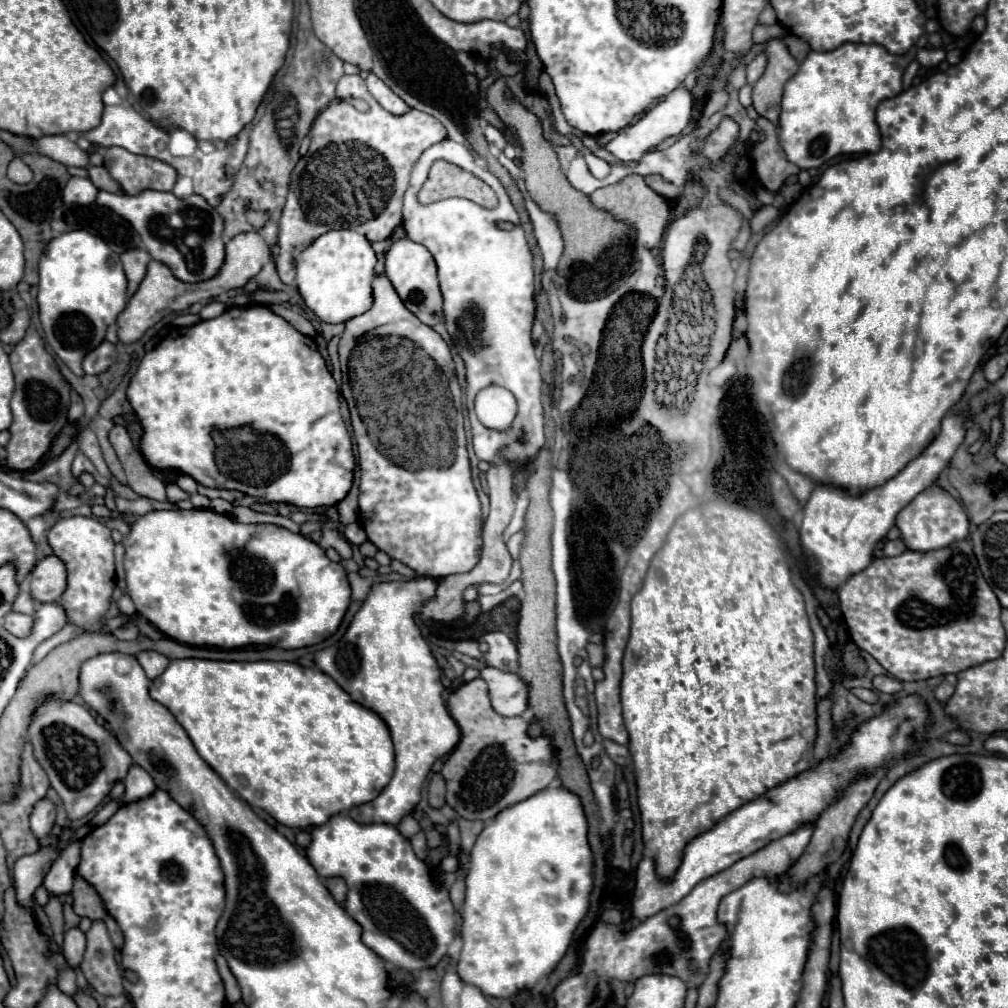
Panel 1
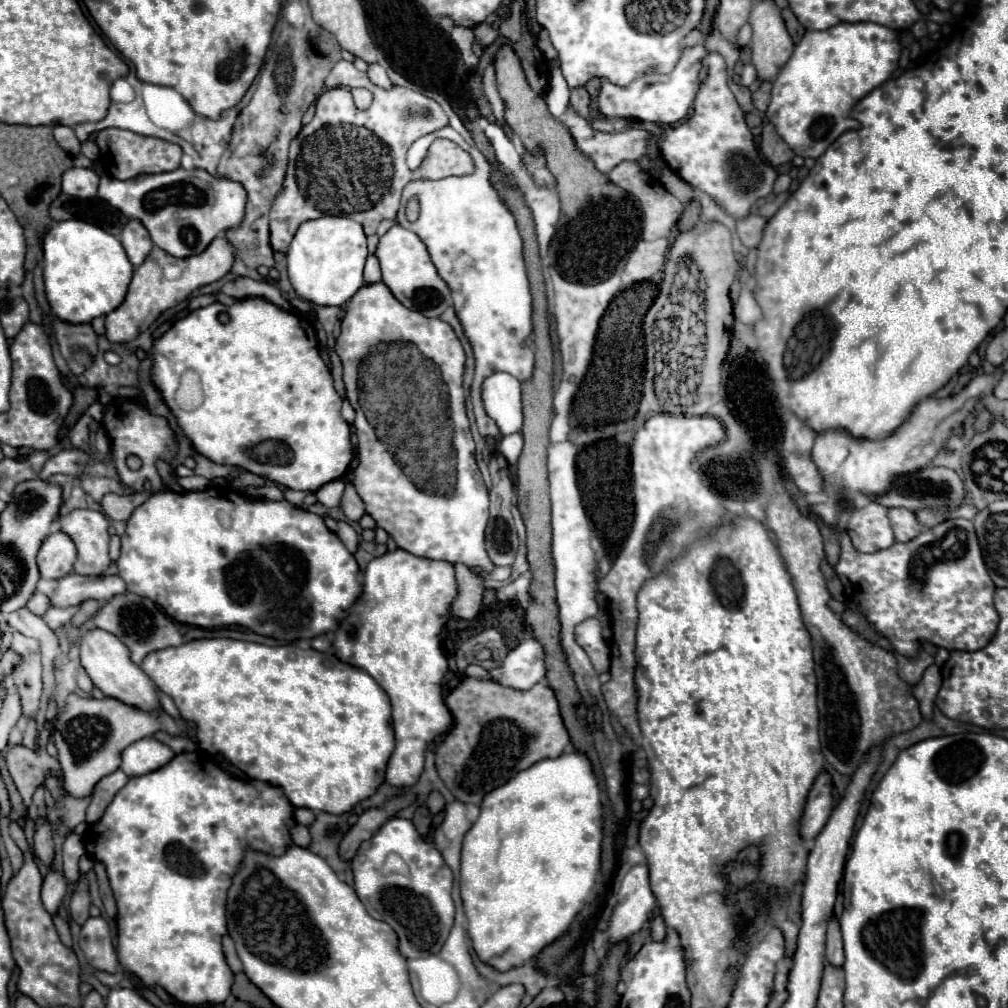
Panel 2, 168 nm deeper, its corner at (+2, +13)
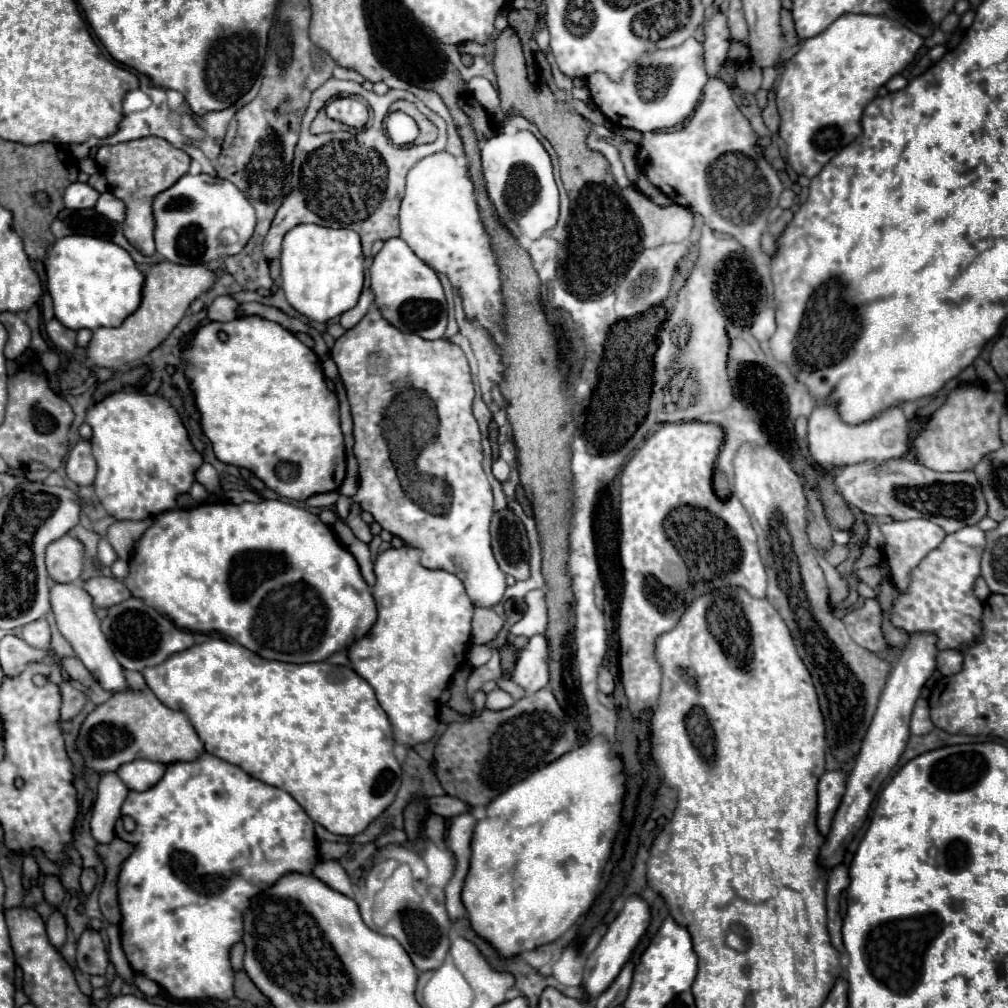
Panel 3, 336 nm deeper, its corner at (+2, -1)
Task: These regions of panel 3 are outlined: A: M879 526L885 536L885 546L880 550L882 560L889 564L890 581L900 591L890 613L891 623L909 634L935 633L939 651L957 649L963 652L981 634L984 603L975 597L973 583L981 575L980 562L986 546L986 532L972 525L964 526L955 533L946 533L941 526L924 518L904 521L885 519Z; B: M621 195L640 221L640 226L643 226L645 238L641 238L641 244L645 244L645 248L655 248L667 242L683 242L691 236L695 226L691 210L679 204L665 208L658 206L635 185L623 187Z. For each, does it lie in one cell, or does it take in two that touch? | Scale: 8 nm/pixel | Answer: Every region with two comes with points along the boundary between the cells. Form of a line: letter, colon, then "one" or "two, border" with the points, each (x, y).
A: two, border (948, 533), (911, 571), (909, 585), (905, 591), (900, 593)
B: one

